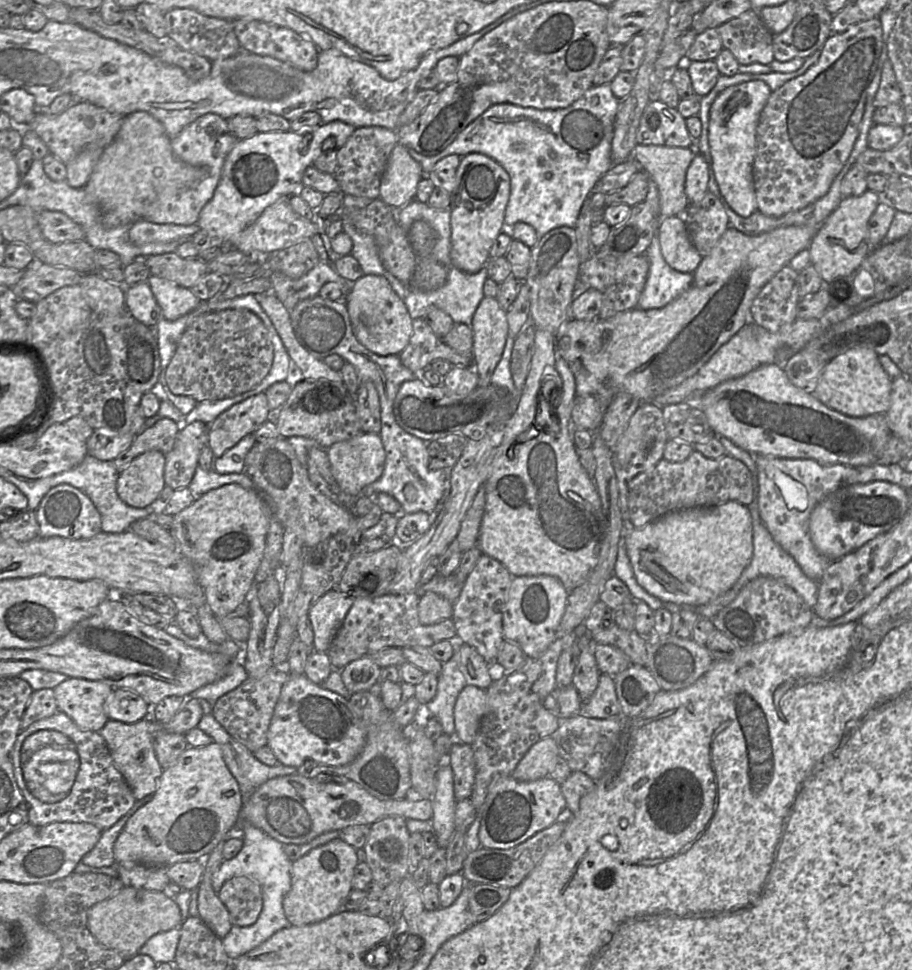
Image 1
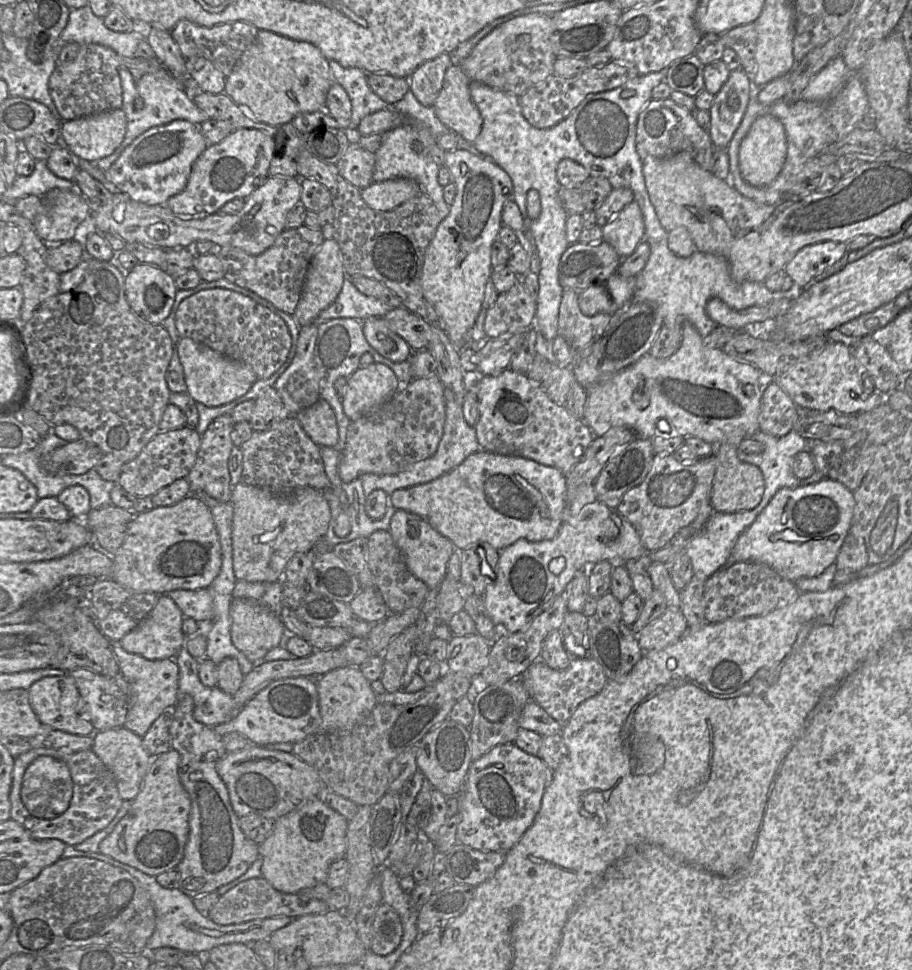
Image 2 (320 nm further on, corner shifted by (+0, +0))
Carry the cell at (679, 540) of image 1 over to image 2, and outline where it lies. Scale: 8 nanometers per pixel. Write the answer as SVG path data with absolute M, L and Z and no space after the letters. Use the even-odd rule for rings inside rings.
M596 501L585 505L576 516L569 516L565 512L565 520L553 539L530 542L521 538L499 551L496 579L486 586L483 595L484 606L490 619L498 628L498 633L524 631L538 615L551 606L578 570L588 569L593 564L605 560L610 561L612 565L636 560L647 553L638 533L625 516L617 508L610 508Z

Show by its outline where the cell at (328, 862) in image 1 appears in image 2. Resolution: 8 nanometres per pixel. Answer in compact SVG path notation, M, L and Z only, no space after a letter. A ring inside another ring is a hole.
M320 798L303 803L275 820L271 833L259 845L262 877L274 889L287 894L325 884L330 866L345 858L347 828L348 820Z

